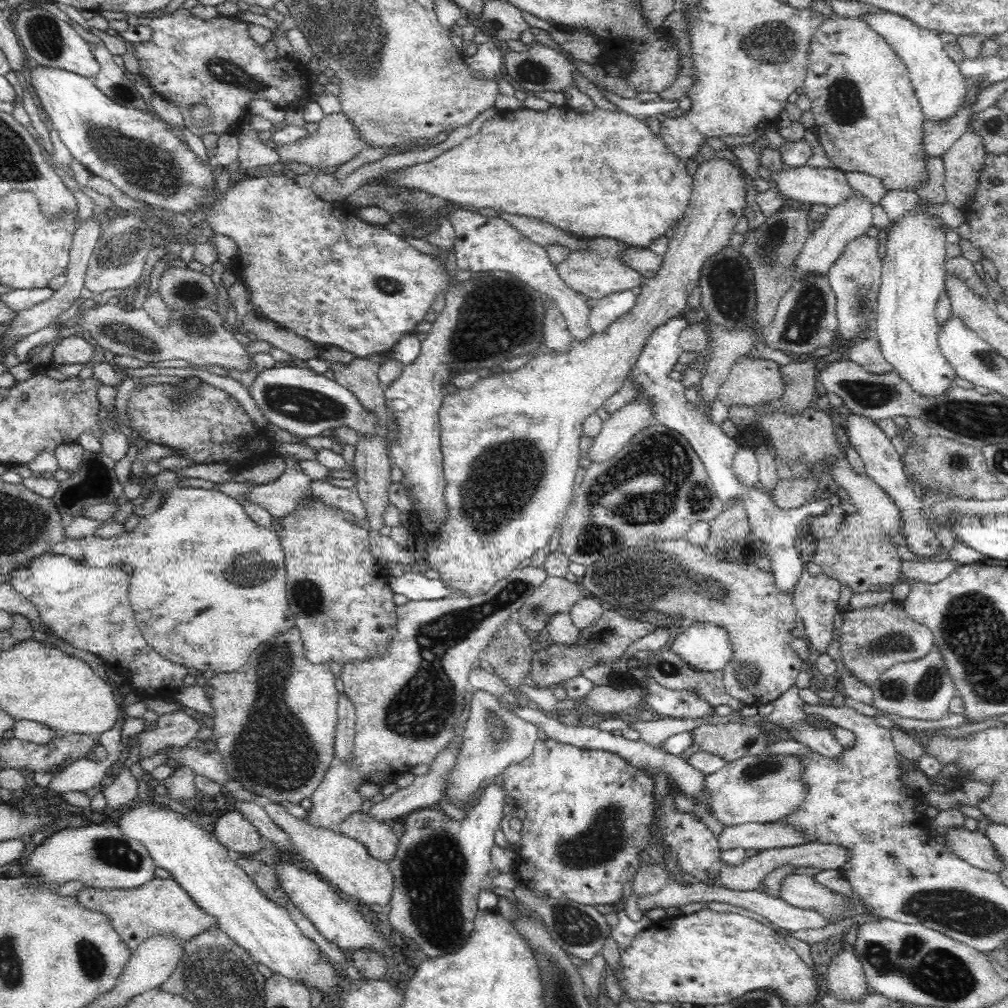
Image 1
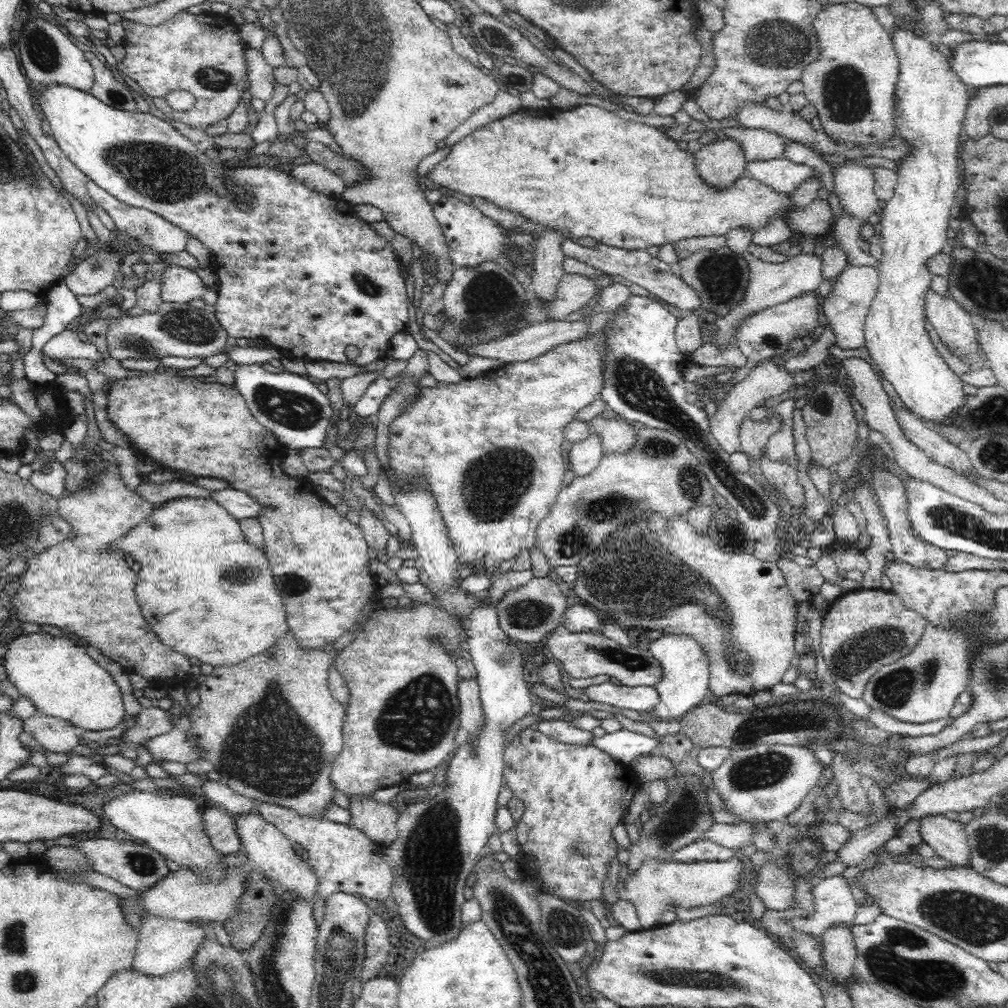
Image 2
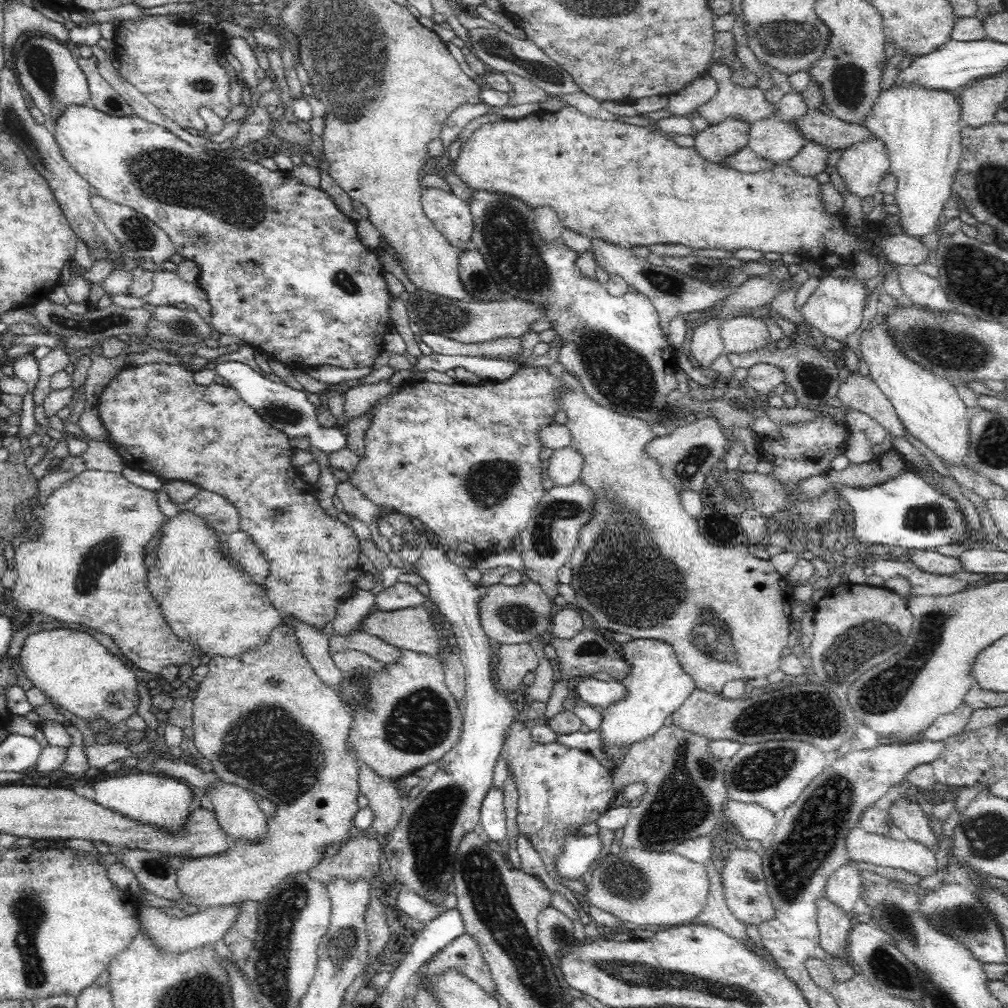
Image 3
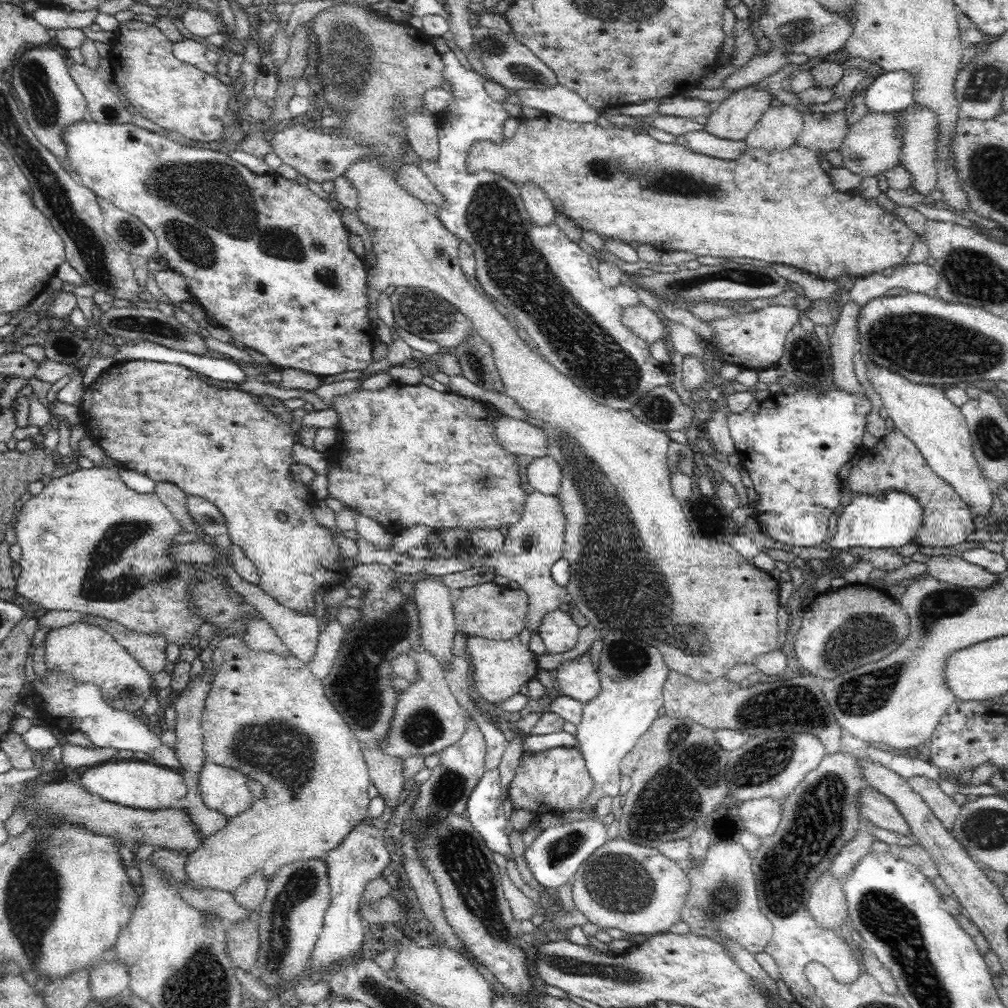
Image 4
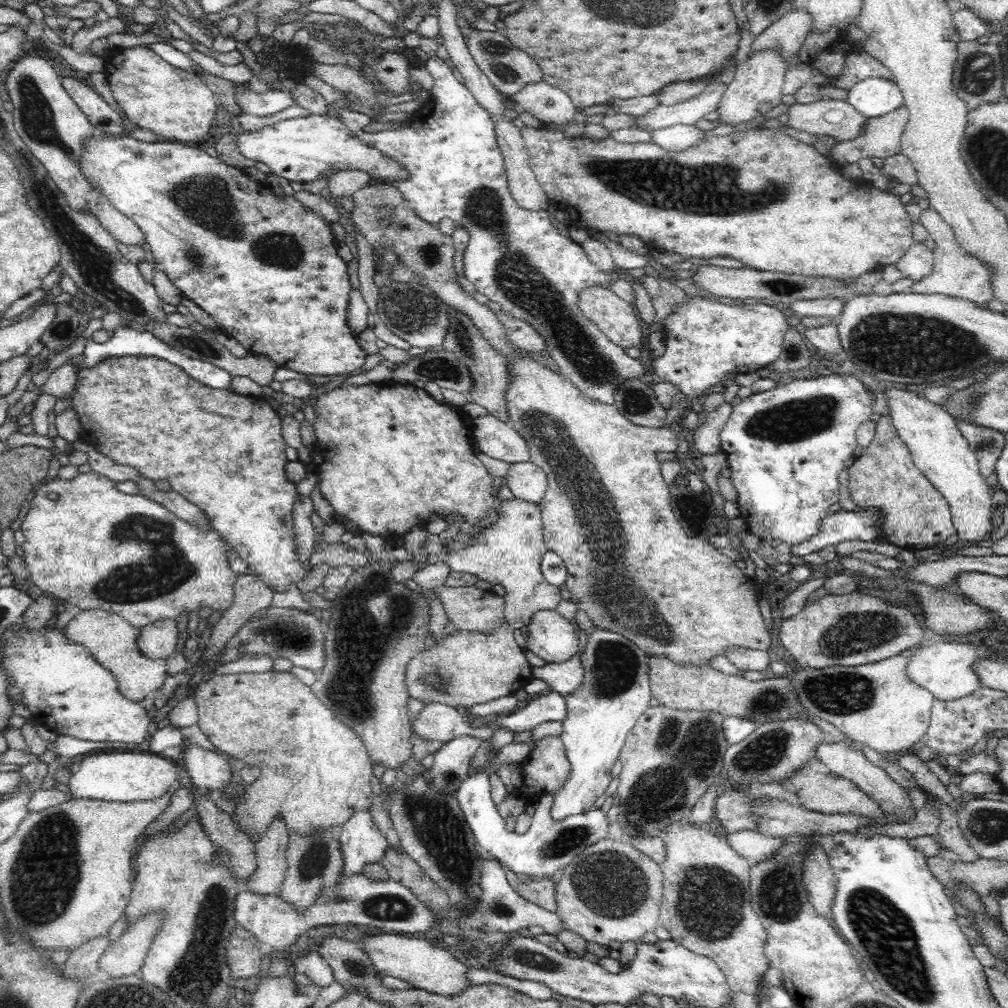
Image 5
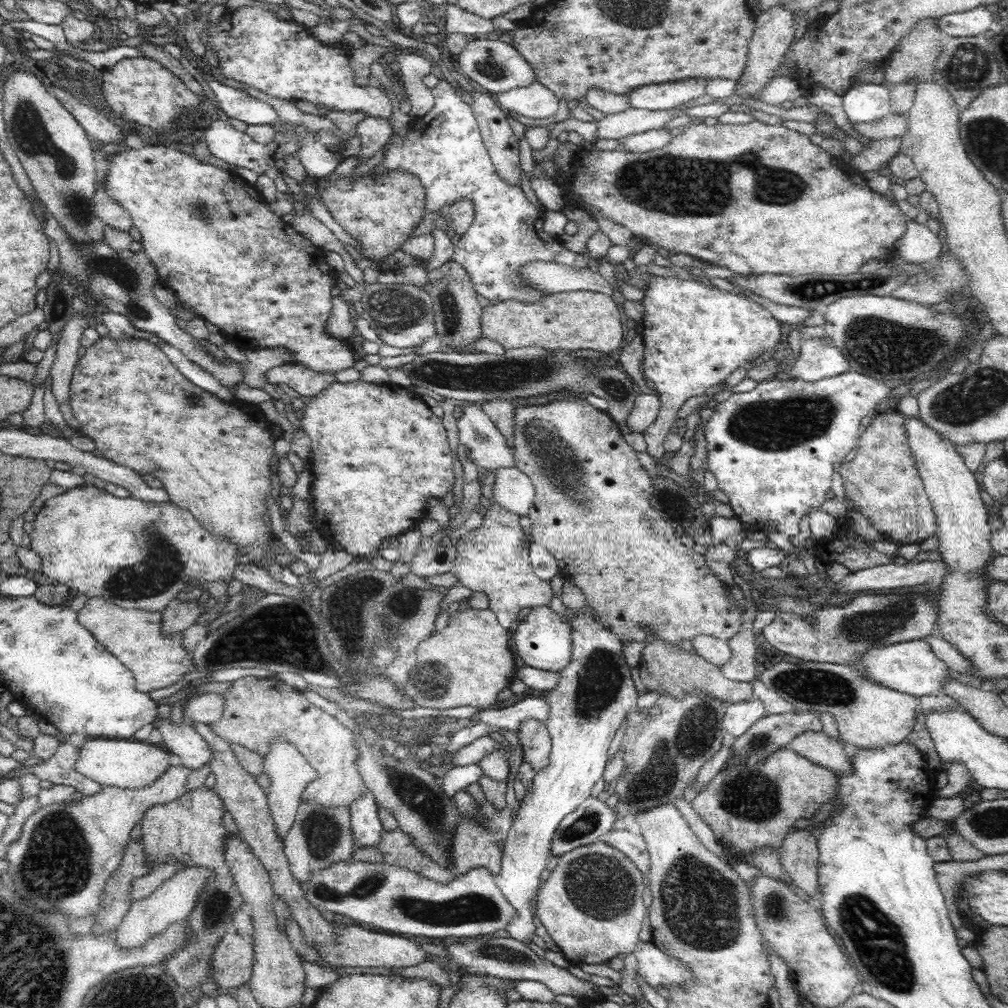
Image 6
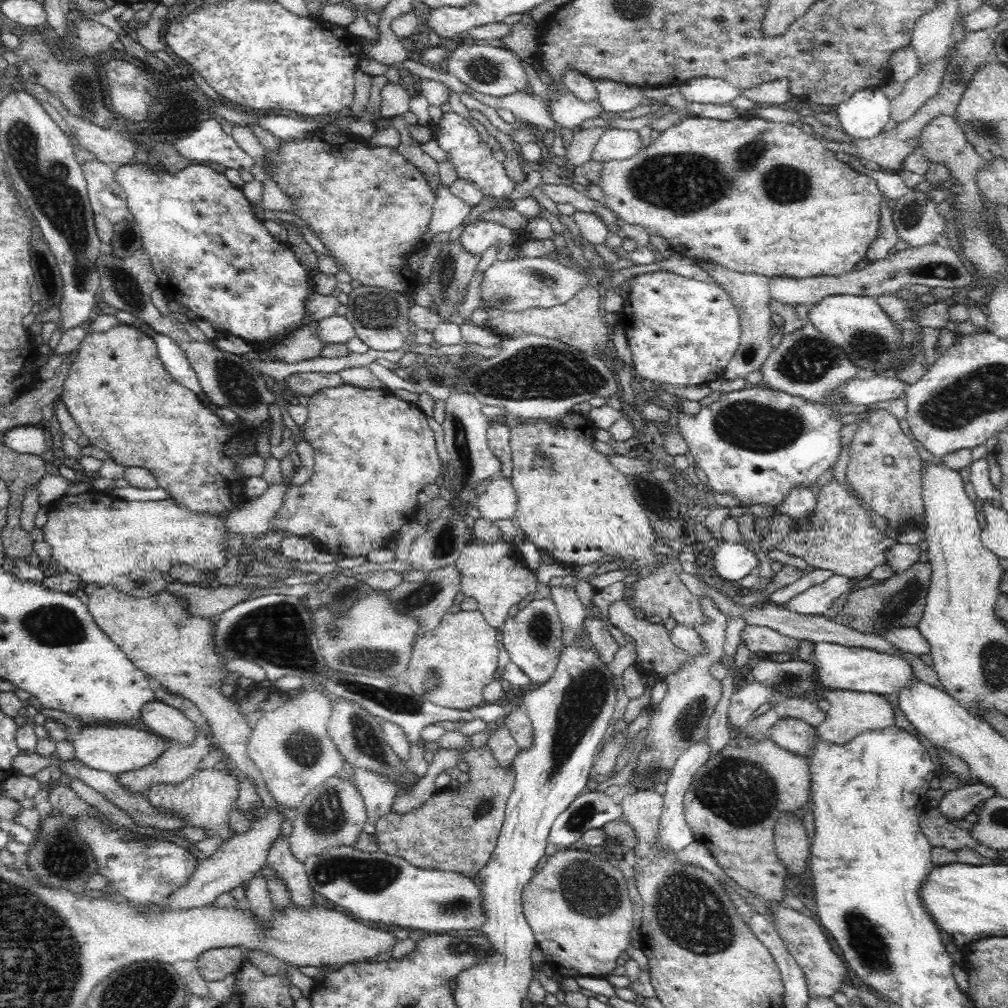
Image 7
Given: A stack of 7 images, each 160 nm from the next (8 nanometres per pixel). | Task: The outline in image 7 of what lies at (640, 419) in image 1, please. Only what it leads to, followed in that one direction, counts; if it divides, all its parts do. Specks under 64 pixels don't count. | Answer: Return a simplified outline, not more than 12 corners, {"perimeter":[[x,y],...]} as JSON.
{"perimeter":[[495,476],[475,504],[488,522],[511,518],[515,494]]}

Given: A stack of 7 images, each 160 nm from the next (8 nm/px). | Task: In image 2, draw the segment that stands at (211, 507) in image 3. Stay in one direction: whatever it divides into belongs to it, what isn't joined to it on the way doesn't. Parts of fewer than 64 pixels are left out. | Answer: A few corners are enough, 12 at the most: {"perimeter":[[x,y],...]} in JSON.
{"perimeter":[[224,488],[207,500],[236,522],[254,519],[259,506],[245,492]]}

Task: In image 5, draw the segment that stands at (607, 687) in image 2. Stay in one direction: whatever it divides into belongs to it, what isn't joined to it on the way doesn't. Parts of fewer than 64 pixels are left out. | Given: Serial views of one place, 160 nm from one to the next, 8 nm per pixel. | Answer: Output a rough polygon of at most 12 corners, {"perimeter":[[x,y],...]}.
{"perimeter":[[578,632],[578,654],[563,664],[532,667],[542,680],[562,697],[572,694],[584,671],[580,654],[588,635]]}

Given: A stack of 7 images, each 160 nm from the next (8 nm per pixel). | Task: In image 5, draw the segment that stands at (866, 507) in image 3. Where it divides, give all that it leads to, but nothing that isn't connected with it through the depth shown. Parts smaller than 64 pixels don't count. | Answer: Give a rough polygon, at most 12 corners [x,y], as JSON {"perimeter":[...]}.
{"perimeter":[[875,511],[822,516],[818,532],[791,547],[806,556],[845,540],[883,541]]}

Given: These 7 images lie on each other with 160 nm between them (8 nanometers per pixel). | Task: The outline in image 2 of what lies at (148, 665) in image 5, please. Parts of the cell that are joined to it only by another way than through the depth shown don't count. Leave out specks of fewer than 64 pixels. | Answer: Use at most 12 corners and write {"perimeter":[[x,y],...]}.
{"perimeter":[[28,633],[5,655],[38,714],[85,730],[125,719],[122,692],[86,648]]}

